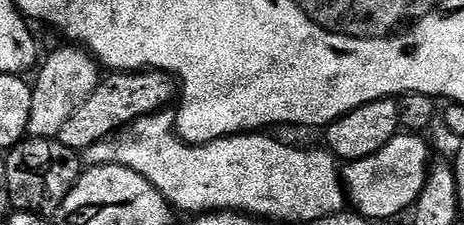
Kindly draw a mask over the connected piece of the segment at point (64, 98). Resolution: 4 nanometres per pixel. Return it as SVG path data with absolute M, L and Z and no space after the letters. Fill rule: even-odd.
M80 47L65 48L69 49L55 50L46 59L45 66L43 61L36 70L37 81L32 82L33 98L28 132L30 138L56 139L63 123L67 123L67 119L71 119L71 115L75 115L75 111L79 111L83 103L87 103L91 91L95 91L95 87L103 79L102 70L90 53Z

